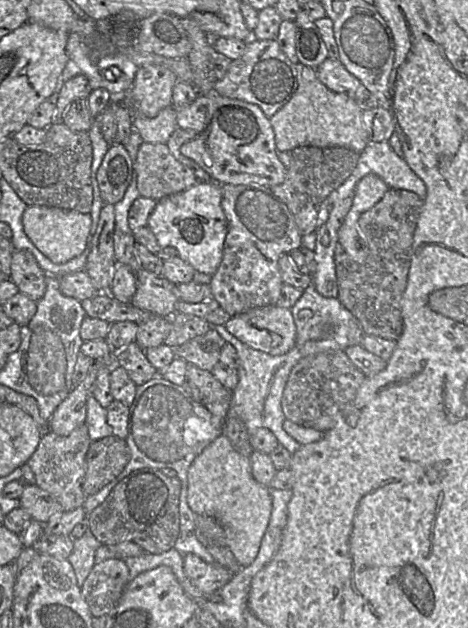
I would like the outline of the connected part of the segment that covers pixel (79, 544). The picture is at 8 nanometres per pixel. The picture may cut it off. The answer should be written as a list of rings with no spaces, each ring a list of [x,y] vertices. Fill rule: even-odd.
[[[90,530],[74,540],[68,561],[74,569],[79,587],[83,585],[95,565],[95,552],[101,545]]]

